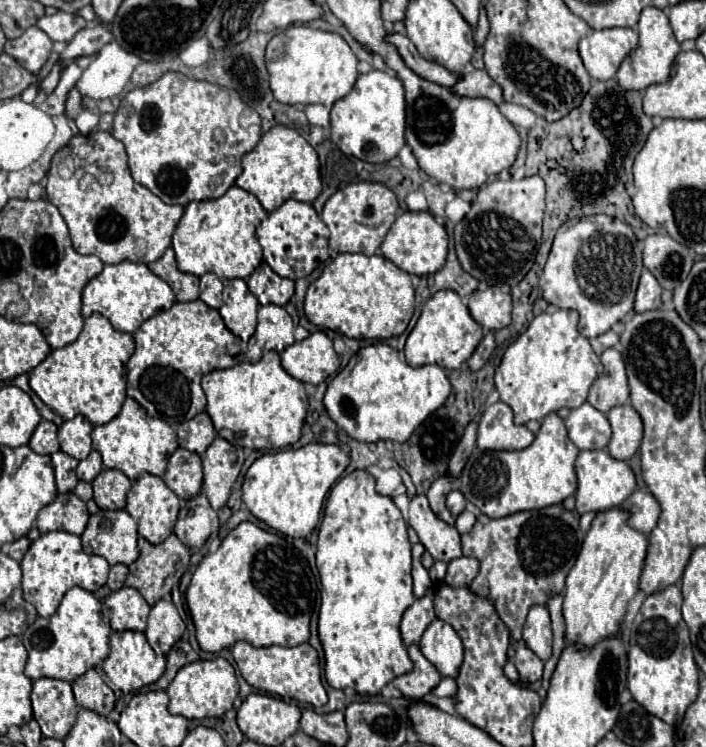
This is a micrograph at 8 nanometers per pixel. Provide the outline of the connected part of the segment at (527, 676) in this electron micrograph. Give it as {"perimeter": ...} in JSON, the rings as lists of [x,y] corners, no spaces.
{"perimeter":[[[523,643],[517,647],[515,667],[517,667],[521,679],[525,679],[525,681],[529,681],[529,683],[535,683],[535,681],[541,679],[543,661],[541,661],[527,645],[523,645]]]}

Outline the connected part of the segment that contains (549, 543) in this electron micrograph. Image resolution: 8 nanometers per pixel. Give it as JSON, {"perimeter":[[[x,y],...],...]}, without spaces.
{"perimeter":[[[551,505],[539,511],[519,511],[501,519],[479,515],[473,529],[461,535],[463,553],[479,559],[481,563],[479,575],[473,579],[471,589],[473,593],[489,597],[493,601],[499,617],[511,629],[513,639],[521,639],[521,631],[531,605],[545,605],[551,595],[563,593],[565,577],[577,559],[583,537],[585,533],[579,529],[579,519],[571,511],[567,511],[563,505]]]}

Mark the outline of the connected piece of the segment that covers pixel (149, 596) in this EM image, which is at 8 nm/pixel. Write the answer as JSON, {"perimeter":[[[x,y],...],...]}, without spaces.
{"perimeter":[[[169,535],[159,545],[153,545],[147,539],[139,537],[139,551],[141,551],[139,559],[129,565],[129,577],[125,583],[129,587],[135,587],[149,605],[155,605],[159,599],[169,595],[173,587],[179,584],[180,578],[189,565],[189,551],[175,535]]]}

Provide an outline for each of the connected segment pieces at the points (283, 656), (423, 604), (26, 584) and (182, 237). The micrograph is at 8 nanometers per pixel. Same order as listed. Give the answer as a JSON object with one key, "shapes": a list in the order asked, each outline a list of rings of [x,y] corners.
{"shapes":[[[[237,641],[231,653],[243,679],[251,687],[267,691],[271,695],[279,695],[281,699],[311,703],[313,707],[321,707],[327,703],[327,693],[321,683],[319,655],[309,643],[301,643],[297,647],[253,647],[247,641]]],[[[425,595],[415,599],[415,603],[403,613],[401,619],[401,637],[403,643],[409,647],[413,643],[419,643],[423,631],[429,627],[429,623],[435,619],[435,609],[433,609],[433,597]]],[[[49,531],[43,533],[37,541],[31,543],[29,551],[21,561],[23,569],[23,597],[31,605],[35,605],[41,617],[51,617],[57,611],[63,595],[71,587],[81,587],[85,591],[95,593],[105,585],[109,563],[99,555],[87,555],[81,547],[81,539],[67,531]]],[[[233,185],[219,199],[191,201],[173,233],[173,249],[179,269],[199,277],[215,273],[225,279],[247,279],[263,259],[255,229],[265,217],[267,211],[261,207],[257,197],[237,185]]]]}

